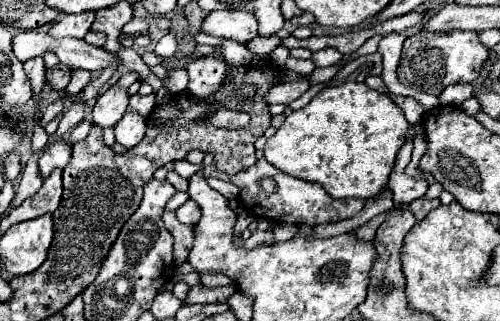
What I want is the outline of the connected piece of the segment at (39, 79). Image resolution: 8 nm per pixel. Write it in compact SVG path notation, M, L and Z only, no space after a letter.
M37 57L37 59L25 61L23 63L23 69L25 69L25 73L29 73L31 87L33 87L33 97L39 103L41 101L41 95L43 95L43 87L45 87L45 67L43 67L43 59Z

